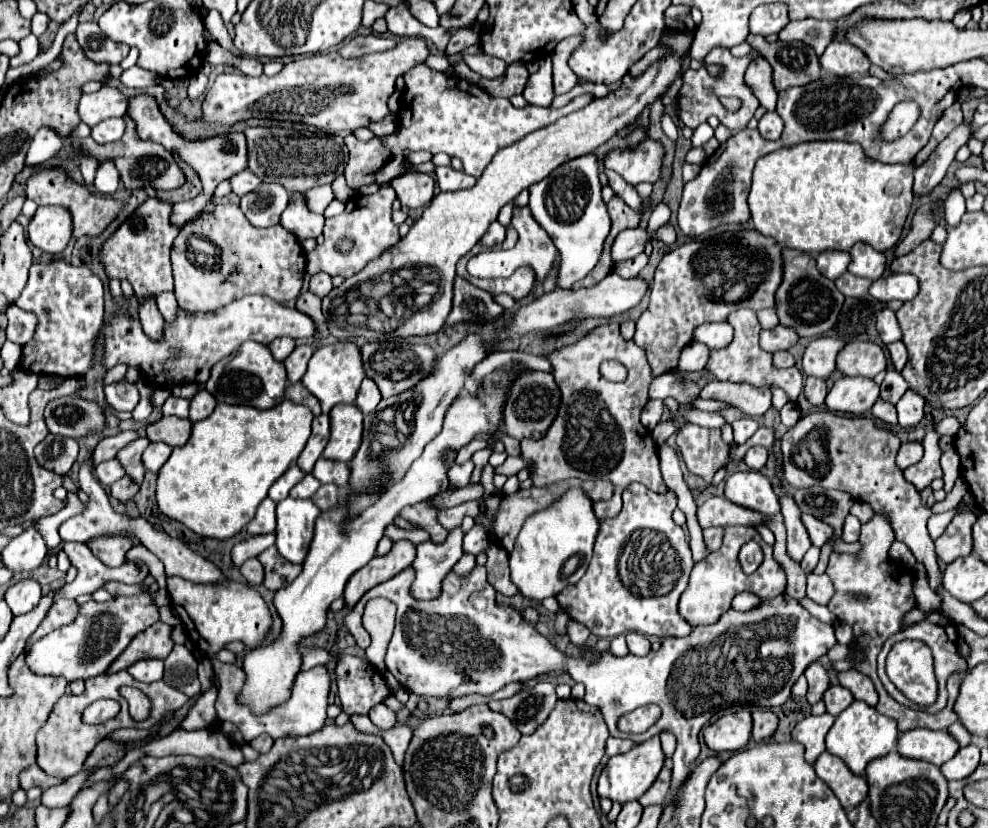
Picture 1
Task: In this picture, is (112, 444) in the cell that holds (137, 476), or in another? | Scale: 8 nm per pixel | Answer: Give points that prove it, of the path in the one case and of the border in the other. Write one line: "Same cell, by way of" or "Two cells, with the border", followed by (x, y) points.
Two cells, with the border (115, 459), (117, 453), (122, 448), (125, 448), (129, 443), (132, 443), (134, 440), (136, 440), (136, 438), (139, 437)

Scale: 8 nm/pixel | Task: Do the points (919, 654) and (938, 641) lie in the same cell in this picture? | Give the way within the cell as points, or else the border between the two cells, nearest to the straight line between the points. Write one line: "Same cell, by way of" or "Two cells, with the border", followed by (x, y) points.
Two cells, with the border (937, 690), (934, 655), (932, 649), (926, 643), (916, 639), (898, 642), (891, 649), (888, 657)

